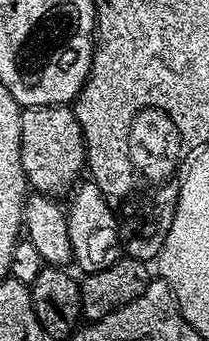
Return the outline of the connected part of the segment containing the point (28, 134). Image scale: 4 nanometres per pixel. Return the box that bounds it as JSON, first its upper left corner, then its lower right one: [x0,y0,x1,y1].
[21,104,87,199]

